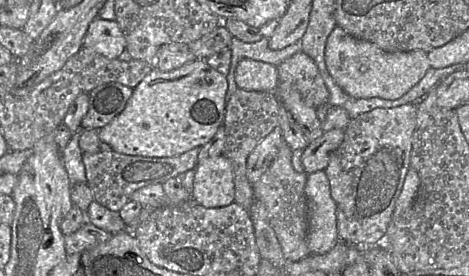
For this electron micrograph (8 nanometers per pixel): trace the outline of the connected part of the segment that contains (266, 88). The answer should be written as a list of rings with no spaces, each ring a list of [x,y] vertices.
[[[242,59],[236,67],[235,81],[239,89],[274,93],[279,83],[276,65]]]

